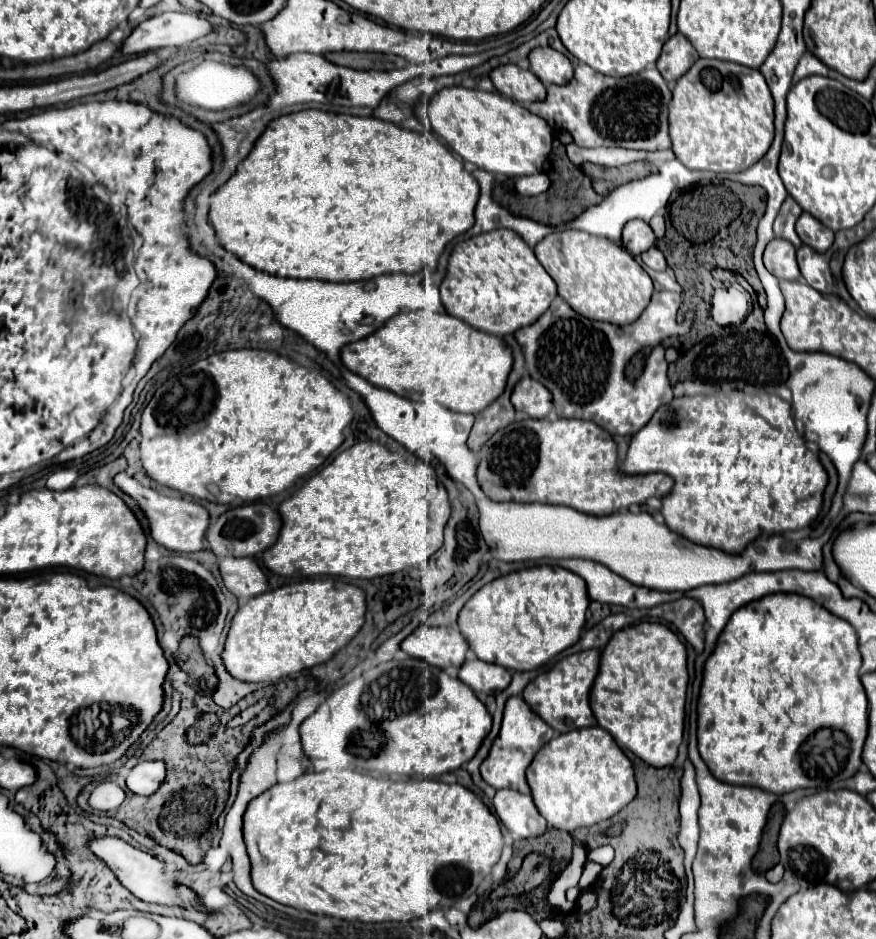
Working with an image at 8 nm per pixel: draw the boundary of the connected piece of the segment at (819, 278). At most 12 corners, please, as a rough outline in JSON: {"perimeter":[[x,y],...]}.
{"perimeter":[[808,245],[796,251],[806,283],[820,293],[832,293],[832,253]]}

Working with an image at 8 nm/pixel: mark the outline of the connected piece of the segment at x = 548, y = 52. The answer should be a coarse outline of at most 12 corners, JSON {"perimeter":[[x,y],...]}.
{"perimeter":[[552,47],[530,51],[530,71],[544,85],[562,85],[574,73]]}

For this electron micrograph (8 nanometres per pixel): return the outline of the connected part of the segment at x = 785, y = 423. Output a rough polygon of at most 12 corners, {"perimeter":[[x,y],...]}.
{"perimeter":[[674,397],[622,473],[674,479],[666,527],[742,553],[828,483],[790,403]]}

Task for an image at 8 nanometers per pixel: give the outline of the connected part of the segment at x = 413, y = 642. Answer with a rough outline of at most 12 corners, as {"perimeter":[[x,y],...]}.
{"perimeter":[[420,625],[400,643],[457,677],[468,643],[458,629]]}

